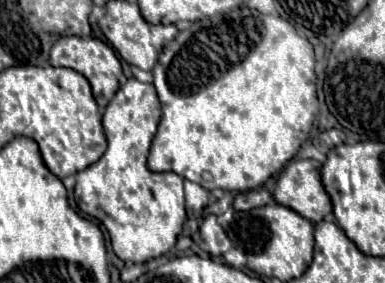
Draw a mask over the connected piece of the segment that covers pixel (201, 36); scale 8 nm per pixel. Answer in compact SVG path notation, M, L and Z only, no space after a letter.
M241 6L233 12L215 16L215 18L207 18L201 20L199 26L193 24L189 30L181 30L177 34L177 38L165 46L165 50L161 52L155 68L153 68L153 86L157 88L161 106L163 106L163 114L161 114L161 122L157 126L157 134L151 140L151 150L149 150L149 158L147 158L147 166L153 172L175 172L191 182L201 184L207 190L213 188L223 188L223 190L231 190L231 192L245 192L245 190L253 190L263 186L275 172L279 172L301 148L301 144L309 138L315 114L319 110L317 104L317 92L315 92L315 54L313 54L313 46L307 38L299 36L295 32L295 28L279 16L265 16L259 10L251 10L247 6Z

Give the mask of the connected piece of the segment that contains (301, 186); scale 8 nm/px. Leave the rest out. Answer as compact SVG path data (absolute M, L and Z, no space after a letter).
M291 160L275 186L275 200L311 222L321 222L333 212L331 198L321 182L319 160Z

